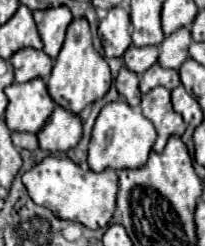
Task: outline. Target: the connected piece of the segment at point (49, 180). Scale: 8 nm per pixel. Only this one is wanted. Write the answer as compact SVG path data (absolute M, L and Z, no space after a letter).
M45 157L33 169L23 173L23 185L29 191L29 197L55 213L59 219L81 223L89 229L107 227L115 207L117 207L117 189L119 189L119 175L113 169L105 169L101 173L83 171L67 157Z

